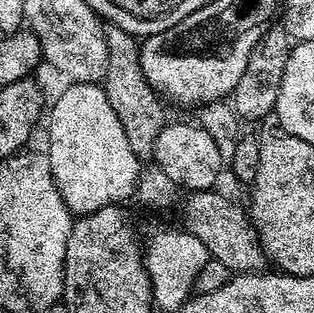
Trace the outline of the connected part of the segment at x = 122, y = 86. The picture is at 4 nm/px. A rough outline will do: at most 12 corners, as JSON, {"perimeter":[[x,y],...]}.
{"perimeter":[[105,28],[106,99],[130,151],[151,158],[170,121],[137,38]]}

